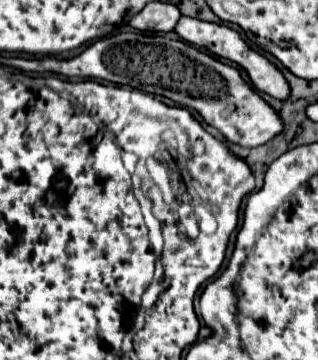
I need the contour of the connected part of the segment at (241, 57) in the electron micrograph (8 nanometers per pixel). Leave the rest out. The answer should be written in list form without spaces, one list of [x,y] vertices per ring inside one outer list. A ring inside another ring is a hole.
[[[181,17],[177,27],[175,27],[175,33],[179,33],[179,37],[187,43],[193,43],[197,47],[205,47],[207,51],[211,51],[213,55],[217,57],[225,57],[229,61],[235,61],[237,65],[241,65],[249,77],[251,77],[251,83],[255,85],[257,91],[263,91],[263,93],[269,93],[271,97],[275,99],[287,99],[291,95],[291,87],[287,83],[287,79],[283,77],[283,73],[275,67],[275,63],[271,63],[265,55],[261,55],[259,51],[251,49],[245,39],[233,29],[233,27],[227,27],[223,23],[209,23],[209,21],[201,21],[201,19],[193,19],[193,17]]]

